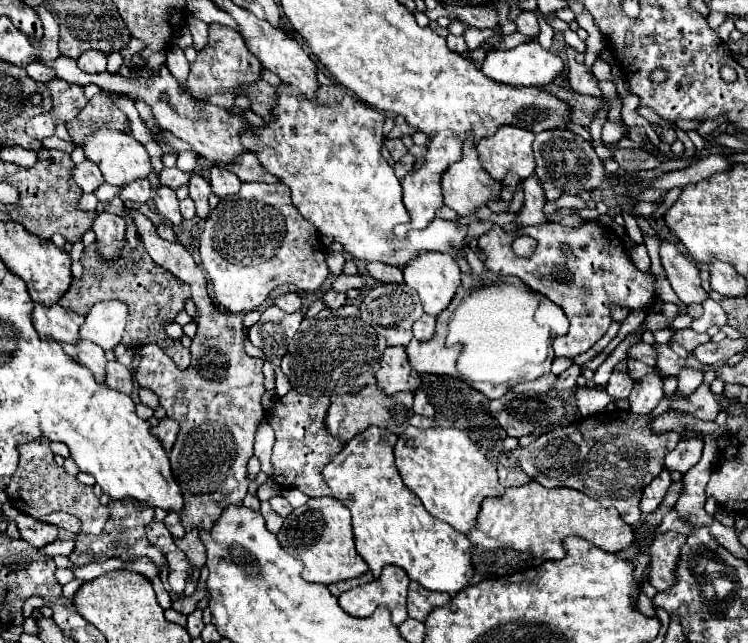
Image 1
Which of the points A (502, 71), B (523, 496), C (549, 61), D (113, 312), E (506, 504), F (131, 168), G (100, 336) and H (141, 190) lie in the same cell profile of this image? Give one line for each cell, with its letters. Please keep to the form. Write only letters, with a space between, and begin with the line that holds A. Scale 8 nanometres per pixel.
A C
B E
D G
F
H

